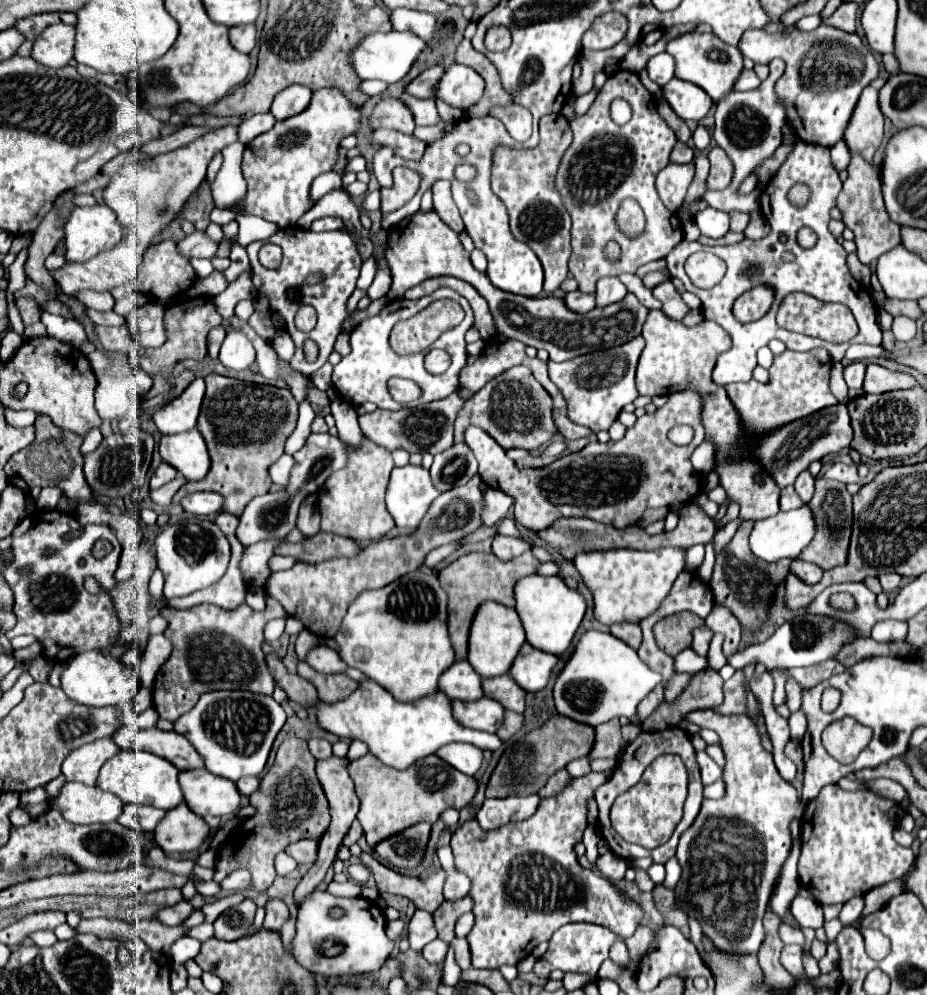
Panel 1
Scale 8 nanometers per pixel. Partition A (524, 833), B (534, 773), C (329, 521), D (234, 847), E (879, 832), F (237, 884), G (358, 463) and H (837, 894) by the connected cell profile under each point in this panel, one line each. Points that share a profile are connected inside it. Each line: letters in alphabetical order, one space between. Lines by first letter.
A
B
C G
D
E H
F

